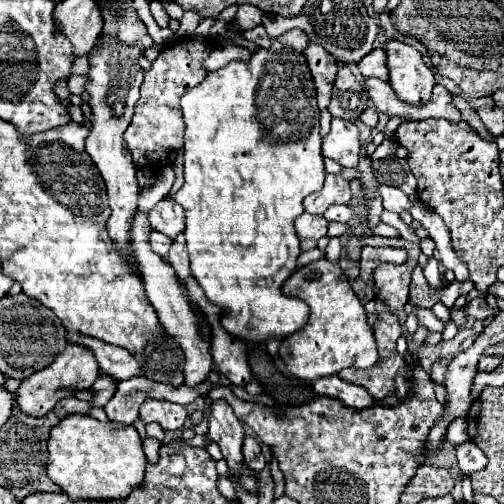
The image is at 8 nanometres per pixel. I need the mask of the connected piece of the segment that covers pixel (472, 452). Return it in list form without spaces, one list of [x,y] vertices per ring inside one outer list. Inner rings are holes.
[[[470,440],[456,446],[456,456],[458,456],[458,466],[464,474],[472,474],[476,470],[482,470],[488,464],[482,450]]]

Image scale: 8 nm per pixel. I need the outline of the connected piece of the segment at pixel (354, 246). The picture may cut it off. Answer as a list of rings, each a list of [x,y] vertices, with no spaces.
[[[370,236],[366,240],[358,240],[352,238],[348,242],[348,256],[352,260],[360,260],[360,248],[368,244],[368,246],[392,246],[392,248],[404,248],[408,252],[408,260],[404,264],[380,264],[374,270],[374,284],[376,284],[376,292],[382,300],[386,300],[390,304],[392,310],[400,310],[404,308],[404,304],[408,302],[408,284],[410,284],[410,274],[414,270],[414,266],[418,264],[418,254],[420,254],[420,246],[412,244],[404,238],[382,238],[382,236]]]

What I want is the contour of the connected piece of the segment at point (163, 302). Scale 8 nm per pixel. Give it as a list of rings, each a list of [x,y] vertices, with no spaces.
[[[136,212],[134,214],[134,224],[132,224],[132,250],[136,252],[136,260],[138,264],[142,266],[142,282],[144,282],[144,288],[146,288],[146,294],[148,294],[148,300],[150,304],[154,306],[156,314],[158,314],[158,320],[160,324],[164,326],[164,330],[174,336],[174,340],[180,344],[180,348],[184,350],[186,354],[186,366],[184,366],[184,382],[188,386],[196,386],[200,382],[204,382],[208,378],[208,372],[212,370],[212,356],[210,356],[210,346],[202,340],[200,336],[200,330],[198,330],[198,324],[196,324],[196,318],[192,316],[192,310],[188,308],[188,300],[186,296],[182,294],[180,286],[178,286],[178,280],[176,280],[176,272],[170,264],[164,264],[162,258],[158,254],[154,254],[148,246],[148,232],[150,232],[150,224],[148,224],[148,218],[146,214],[142,212]]]

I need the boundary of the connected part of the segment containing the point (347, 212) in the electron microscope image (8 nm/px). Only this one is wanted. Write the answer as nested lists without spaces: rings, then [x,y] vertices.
[[[336,204],[324,212],[324,218],[336,220],[336,222],[350,222],[356,214],[358,214],[356,208],[352,208],[350,204]]]

